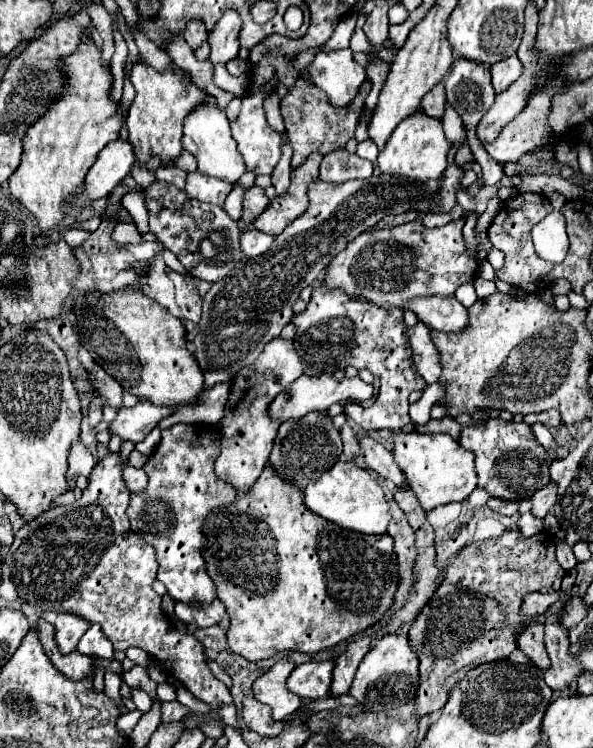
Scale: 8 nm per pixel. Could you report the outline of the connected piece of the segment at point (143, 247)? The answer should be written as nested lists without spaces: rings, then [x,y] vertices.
[[[139,242],[139,244],[125,244],[125,248],[137,258],[137,260],[149,260],[155,258],[161,250],[159,242]]]

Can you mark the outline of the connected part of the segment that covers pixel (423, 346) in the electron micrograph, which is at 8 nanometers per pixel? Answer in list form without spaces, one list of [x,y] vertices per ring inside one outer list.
[[[417,322],[413,328],[407,330],[407,336],[413,350],[413,364],[417,372],[425,378],[427,384],[437,382],[443,368],[437,346],[431,336],[431,328],[425,326],[425,322]]]

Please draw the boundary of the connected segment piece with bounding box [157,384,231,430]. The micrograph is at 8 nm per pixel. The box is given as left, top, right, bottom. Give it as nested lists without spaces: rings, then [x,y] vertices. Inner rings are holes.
[[[217,384],[209,390],[203,392],[203,396],[199,398],[199,404],[193,408],[179,408],[175,410],[169,418],[163,418],[157,428],[165,430],[173,424],[215,424],[223,418],[225,414],[225,406],[227,406],[227,398],[229,398],[229,384]]]

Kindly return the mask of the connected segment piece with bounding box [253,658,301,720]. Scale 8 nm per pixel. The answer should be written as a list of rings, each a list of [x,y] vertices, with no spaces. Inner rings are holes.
[[[283,658],[253,684],[255,700],[267,704],[273,710],[275,720],[285,720],[301,706],[301,698],[289,694],[289,690],[285,688],[285,680],[293,668],[295,666],[287,658]]]

